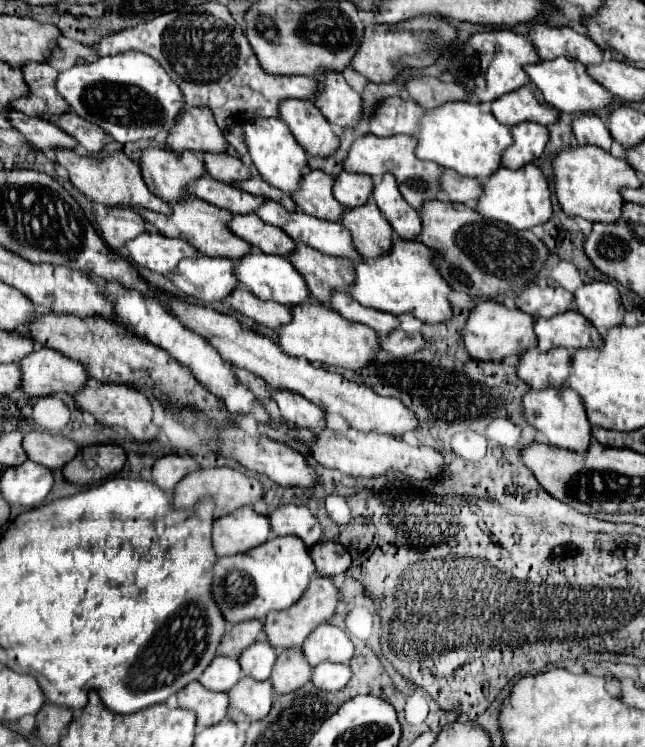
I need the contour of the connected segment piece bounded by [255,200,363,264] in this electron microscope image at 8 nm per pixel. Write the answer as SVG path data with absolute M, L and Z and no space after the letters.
M267 200L259 210L255 210L255 214L273 226L279 226L281 230L285 230L295 242L303 242L315 250L321 250L323 254L329 256L343 256L349 258L357 264L357 260L363 260L363 256L359 252L353 252L353 240L349 240L349 232L345 232L345 228L341 228L341 222L329 222L329 220L319 220L315 216L309 216L305 212L289 212L285 210L281 204Z

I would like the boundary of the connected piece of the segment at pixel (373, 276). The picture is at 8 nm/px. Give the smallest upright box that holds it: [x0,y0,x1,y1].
[347,240,453,324]

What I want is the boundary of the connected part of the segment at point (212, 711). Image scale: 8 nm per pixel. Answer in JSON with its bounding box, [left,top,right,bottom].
[177,682,229,726]

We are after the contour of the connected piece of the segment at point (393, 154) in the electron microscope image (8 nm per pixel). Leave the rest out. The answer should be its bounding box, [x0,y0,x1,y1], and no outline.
[345,134,447,210]

